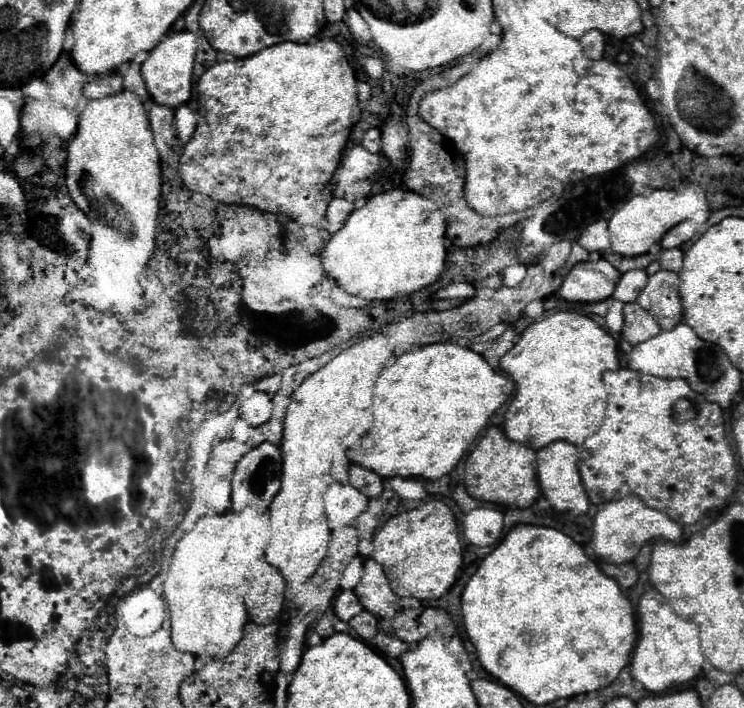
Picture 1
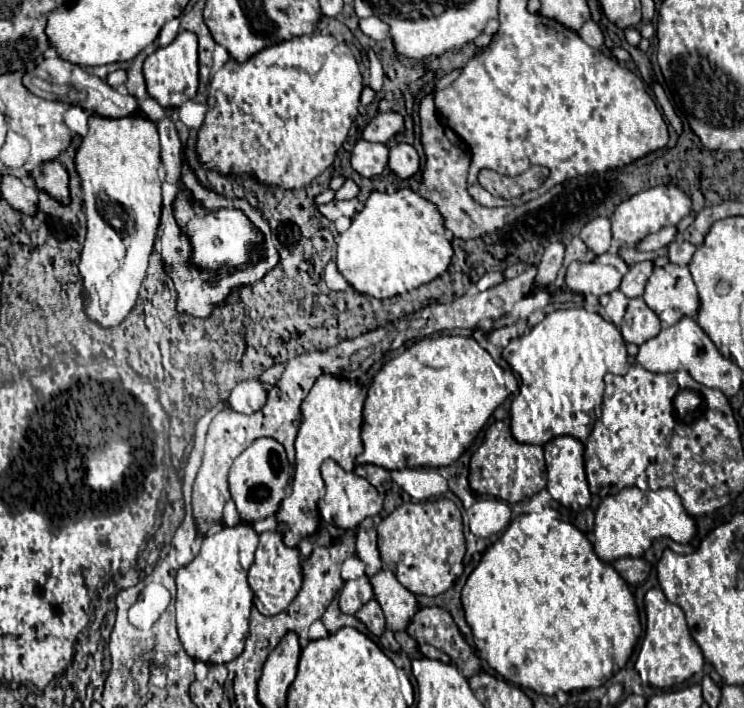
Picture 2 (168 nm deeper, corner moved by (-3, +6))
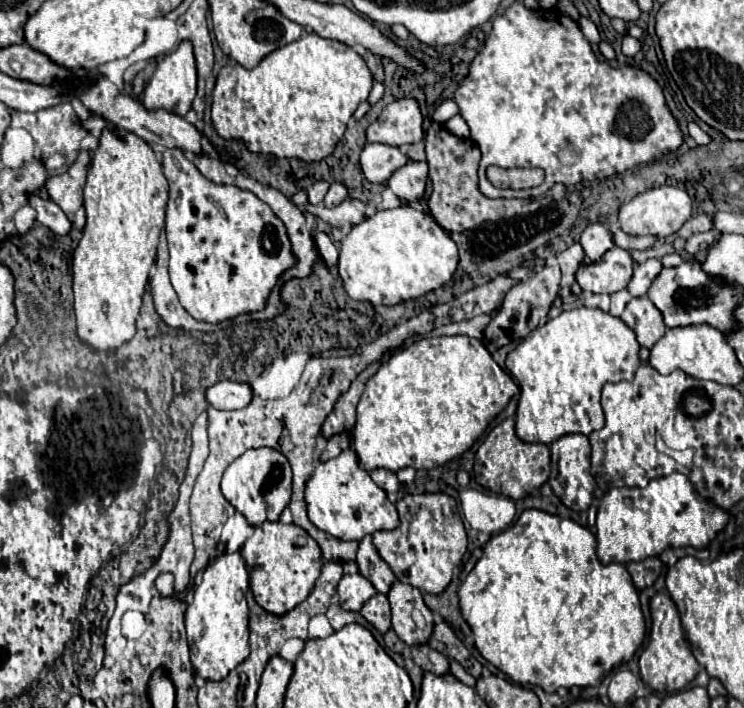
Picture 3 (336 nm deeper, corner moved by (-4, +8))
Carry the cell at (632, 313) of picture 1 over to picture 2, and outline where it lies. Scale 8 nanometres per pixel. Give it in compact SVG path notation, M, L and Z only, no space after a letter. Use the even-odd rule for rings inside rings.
M630 299L628 307L626 307L626 315L620 323L620 331L622 337L626 339L626 343L634 343L634 345L642 345L648 339L656 337L662 329L662 323L658 319L658 315L640 299Z

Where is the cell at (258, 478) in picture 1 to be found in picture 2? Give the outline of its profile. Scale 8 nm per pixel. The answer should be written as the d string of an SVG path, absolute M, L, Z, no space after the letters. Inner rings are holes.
M256 439L246 451L242 451L228 473L228 489L236 503L236 509L244 523L254 523L272 517L290 485L290 465L284 447L274 439Z

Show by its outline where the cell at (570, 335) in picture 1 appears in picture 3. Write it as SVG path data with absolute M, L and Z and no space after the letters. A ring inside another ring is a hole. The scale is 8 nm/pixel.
M577 307L573 311L563 311L559 317L549 319L533 335L523 339L509 355L507 369L517 379L521 397L515 415L515 431L521 441L527 443L545 443L551 445L555 439L567 433L589 435L595 429L603 427L603 409L601 409L601 387L605 383L617 383L623 379L633 379L635 369L639 367L639 343L635 333L617 317L601 311Z

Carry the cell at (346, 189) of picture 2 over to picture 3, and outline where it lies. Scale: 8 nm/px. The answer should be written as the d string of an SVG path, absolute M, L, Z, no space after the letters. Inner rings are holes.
M331 183L323 203L325 203L325 207L335 207L335 205L343 203L347 197L349 197L349 191L347 191L347 187L343 183Z

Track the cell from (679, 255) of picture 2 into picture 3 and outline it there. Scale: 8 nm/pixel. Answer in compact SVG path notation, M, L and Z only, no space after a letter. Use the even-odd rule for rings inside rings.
M713 231L697 233L697 235L693 235L693 237L689 237L689 239L685 241L685 251L687 251L689 255L695 255L697 251L705 251L705 249L709 249L709 245L713 245L713 241L715 241Z

